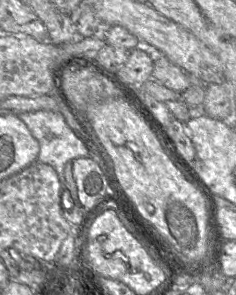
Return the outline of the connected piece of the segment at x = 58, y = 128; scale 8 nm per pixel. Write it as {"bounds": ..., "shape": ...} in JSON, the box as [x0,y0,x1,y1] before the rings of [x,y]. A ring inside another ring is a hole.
{"bounds":[17,110,89,187],"shape":[[[41,110],[17,116],[38,141],[37,161],[52,166],[61,187],[66,187],[65,164],[79,157],[89,157],[86,144],[74,133],[58,111]]]}

